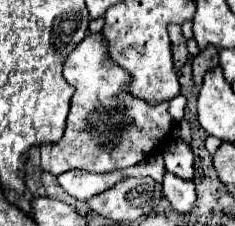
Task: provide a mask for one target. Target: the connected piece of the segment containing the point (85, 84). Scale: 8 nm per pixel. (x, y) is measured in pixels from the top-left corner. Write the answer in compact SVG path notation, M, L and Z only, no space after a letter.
M93 33L75 47L75 51L63 65L63 75L75 87L75 95L71 99L67 129L61 143L41 145L41 167L45 171L61 175L71 169L85 169L91 173L111 173L117 169L127 169L151 155L161 153L173 139L169 131L173 131L175 119L169 115L169 103L163 101L159 105L149 105L147 101L137 99L129 93L129 75L109 57L107 39L103 33Z

